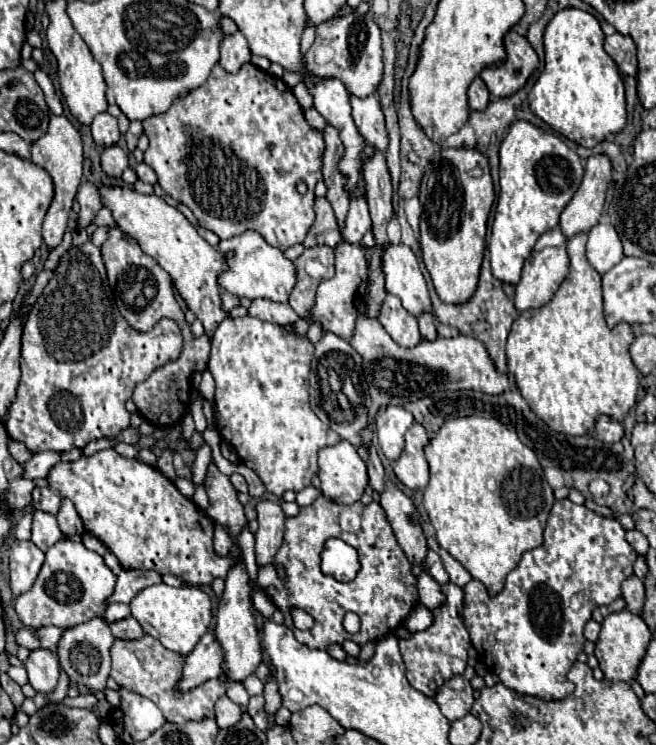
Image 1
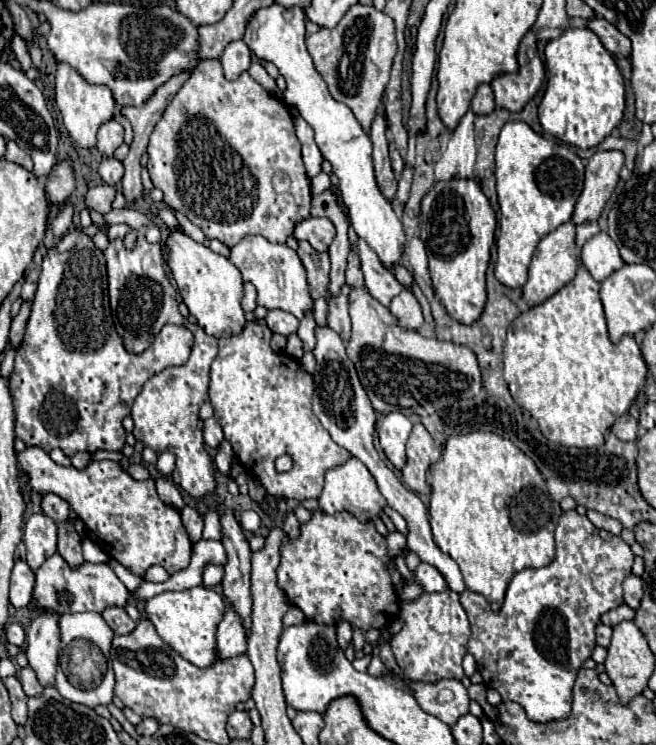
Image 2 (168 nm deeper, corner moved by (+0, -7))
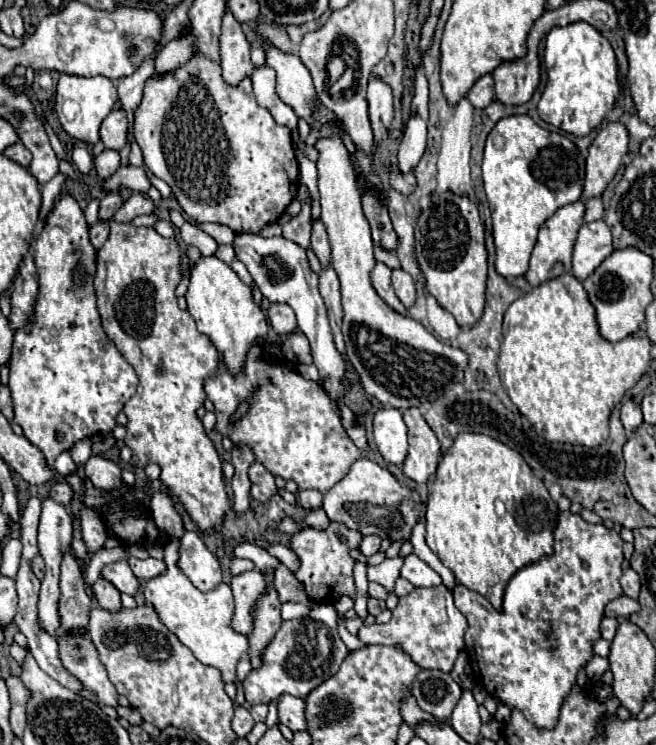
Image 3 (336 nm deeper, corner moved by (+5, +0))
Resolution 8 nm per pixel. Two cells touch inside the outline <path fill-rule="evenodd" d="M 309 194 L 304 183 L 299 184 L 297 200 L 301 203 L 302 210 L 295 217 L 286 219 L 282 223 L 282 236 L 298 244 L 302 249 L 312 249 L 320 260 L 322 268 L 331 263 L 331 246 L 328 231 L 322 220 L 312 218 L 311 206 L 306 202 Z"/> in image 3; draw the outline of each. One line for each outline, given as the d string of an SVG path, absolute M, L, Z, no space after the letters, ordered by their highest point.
M304 183L299 184L297 200L301 203L302 210L295 217L286 219L282 223L282 236L298 244L302 249L311 249L311 230L313 227L313 218L311 206L306 202L306 196L309 194L308 188Z
M320 219L313 220L311 249L320 260L322 268L331 263L331 246L328 231Z

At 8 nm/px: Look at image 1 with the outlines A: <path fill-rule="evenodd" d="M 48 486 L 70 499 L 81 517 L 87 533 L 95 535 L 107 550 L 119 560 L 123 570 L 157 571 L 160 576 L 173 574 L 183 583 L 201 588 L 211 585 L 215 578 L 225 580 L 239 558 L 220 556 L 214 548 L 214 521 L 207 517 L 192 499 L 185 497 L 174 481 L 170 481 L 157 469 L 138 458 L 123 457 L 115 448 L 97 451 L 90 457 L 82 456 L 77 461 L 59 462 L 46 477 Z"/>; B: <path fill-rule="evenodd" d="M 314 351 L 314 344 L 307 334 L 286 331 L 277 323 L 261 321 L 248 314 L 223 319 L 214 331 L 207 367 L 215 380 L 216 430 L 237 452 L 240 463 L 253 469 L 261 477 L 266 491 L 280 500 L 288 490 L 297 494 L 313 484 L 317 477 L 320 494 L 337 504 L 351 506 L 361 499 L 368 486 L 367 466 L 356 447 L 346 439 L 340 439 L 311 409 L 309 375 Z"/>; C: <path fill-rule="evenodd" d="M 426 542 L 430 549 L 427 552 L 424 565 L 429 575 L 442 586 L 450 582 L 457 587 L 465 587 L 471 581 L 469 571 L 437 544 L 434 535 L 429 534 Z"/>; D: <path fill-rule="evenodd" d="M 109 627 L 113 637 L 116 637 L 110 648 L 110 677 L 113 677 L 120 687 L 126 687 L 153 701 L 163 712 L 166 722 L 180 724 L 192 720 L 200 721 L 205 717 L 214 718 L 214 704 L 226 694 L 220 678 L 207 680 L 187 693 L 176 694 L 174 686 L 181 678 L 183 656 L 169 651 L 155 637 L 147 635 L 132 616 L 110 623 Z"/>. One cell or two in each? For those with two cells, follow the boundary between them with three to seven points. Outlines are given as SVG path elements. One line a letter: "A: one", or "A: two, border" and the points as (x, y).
A: one
B: two, border (340, 440), (323, 446), (317, 452), (317, 476)
C: two, border (430, 548), (440, 557), (450, 581)
D: two, border (145, 634), (135, 639), (115, 638)

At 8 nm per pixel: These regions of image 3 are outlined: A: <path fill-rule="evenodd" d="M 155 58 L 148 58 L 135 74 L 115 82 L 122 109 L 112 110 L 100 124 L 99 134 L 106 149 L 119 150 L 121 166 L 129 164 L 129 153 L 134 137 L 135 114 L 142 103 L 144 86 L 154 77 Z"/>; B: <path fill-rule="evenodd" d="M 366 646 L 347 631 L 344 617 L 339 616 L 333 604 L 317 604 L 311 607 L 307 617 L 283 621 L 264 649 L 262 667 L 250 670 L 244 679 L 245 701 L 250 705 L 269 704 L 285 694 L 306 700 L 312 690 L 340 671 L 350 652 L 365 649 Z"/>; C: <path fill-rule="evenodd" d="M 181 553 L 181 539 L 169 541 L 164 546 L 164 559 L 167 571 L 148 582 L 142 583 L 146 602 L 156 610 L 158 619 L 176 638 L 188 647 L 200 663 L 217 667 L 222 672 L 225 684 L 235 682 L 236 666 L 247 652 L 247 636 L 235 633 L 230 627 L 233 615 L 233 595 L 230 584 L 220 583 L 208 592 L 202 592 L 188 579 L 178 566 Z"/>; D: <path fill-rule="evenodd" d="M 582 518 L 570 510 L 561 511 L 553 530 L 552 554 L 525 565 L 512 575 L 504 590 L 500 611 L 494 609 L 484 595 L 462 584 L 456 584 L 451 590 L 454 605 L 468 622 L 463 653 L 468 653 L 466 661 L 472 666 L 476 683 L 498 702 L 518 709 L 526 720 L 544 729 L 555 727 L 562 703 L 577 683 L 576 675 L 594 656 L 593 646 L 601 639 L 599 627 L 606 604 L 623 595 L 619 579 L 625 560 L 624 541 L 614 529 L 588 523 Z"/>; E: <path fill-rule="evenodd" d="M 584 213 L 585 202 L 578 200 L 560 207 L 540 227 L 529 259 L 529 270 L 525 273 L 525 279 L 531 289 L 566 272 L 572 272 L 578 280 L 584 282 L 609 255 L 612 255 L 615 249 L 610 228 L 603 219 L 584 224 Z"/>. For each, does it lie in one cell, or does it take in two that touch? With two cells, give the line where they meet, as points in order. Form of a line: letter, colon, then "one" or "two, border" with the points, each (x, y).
A: two, border (122, 108), (126, 115), (127, 131), (126, 142), (119, 150)
B: two, border (340, 617), (337, 622), (337, 633), (351, 651)
C: one
D: one
E: two, border (583, 223), (579, 227), (573, 243), (571, 271)

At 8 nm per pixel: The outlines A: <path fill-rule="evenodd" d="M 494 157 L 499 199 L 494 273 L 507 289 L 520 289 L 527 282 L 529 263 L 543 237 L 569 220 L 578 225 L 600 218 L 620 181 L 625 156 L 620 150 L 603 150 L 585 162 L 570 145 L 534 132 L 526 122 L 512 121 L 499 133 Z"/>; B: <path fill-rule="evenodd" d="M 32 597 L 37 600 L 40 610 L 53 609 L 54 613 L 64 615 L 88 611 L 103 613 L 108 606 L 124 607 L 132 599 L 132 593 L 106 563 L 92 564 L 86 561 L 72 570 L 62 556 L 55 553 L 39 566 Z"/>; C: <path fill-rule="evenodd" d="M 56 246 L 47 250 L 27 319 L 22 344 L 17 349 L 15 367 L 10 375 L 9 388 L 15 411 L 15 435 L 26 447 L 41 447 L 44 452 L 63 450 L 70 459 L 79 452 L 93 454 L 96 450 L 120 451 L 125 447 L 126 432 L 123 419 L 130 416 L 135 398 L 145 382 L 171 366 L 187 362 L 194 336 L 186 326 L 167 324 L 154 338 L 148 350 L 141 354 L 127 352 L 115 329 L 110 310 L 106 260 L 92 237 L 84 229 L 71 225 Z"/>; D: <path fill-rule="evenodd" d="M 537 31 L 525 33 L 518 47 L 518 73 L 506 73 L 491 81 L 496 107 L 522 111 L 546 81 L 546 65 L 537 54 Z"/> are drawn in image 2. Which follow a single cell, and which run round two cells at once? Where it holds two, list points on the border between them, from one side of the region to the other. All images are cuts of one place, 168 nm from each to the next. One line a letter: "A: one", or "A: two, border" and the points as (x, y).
A: two, border (585, 162), (583, 185), (574, 203), (571, 219)
B: one
C: one
D: one

